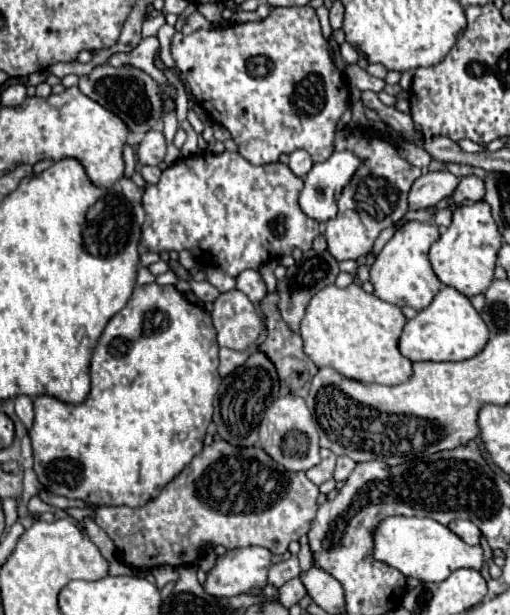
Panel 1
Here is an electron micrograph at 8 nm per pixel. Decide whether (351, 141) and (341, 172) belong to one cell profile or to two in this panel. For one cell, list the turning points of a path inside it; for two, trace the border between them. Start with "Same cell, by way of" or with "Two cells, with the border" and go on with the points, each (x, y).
Two cells, with the border (323, 224), (330, 219), (336, 218), (338, 199), (361, 163), (360, 159), (351, 151), (335, 150)

